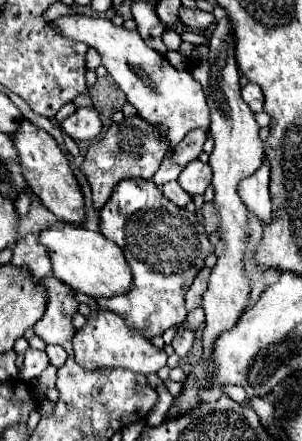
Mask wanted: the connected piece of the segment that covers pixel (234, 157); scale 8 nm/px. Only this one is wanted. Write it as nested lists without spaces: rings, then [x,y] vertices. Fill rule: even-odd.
[[[221,19],[219,25],[215,27],[211,39],[209,39],[209,59],[205,67],[195,67],[189,69],[191,75],[201,83],[205,95],[207,95],[207,105],[211,113],[211,125],[209,125],[209,135],[215,141],[215,149],[209,155],[209,167],[213,169],[213,205],[219,213],[219,225],[217,233],[219,239],[225,243],[223,255],[217,257],[215,267],[211,269],[209,277],[209,287],[203,293],[203,309],[205,309],[205,329],[203,329],[203,355],[197,361],[197,365],[189,373],[189,381],[183,385],[181,395],[173,401],[171,409],[167,411],[165,419],[175,419],[181,415],[191,413],[195,407],[203,403],[199,397],[199,391],[203,389],[201,383],[213,383],[215,381],[215,369],[217,361],[213,357],[213,345],[215,339],[223,333],[235,327],[239,321],[241,313],[247,307],[249,301],[249,277],[243,267],[243,257],[245,257],[245,247],[247,247],[247,237],[249,237],[249,211],[243,205],[243,201],[237,195],[239,181],[253,175],[265,161],[263,155],[263,141],[259,139],[259,127],[255,123],[255,115],[249,113],[249,107],[245,107],[245,101],[241,99],[241,87],[239,87],[239,67],[235,61],[235,47],[233,47],[233,33],[229,19]]]

